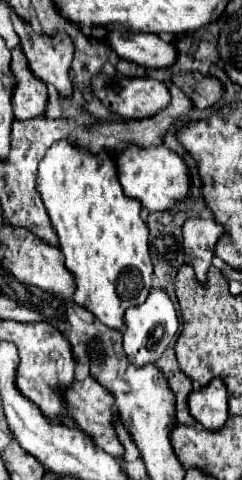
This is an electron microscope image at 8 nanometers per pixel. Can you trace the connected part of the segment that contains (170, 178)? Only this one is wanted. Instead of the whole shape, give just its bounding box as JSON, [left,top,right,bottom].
[115,145,189,211]

